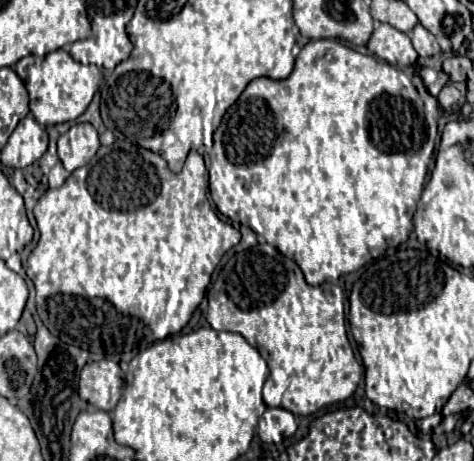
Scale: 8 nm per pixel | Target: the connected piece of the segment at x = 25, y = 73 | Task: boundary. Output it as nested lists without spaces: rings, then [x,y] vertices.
[[[66,49],[52,51],[44,57],[24,57],[16,63],[16,73],[30,93],[30,111],[34,119],[44,127],[74,121],[76,117],[80,117],[88,109],[102,81],[102,75],[96,65],[82,65],[74,61]]]

